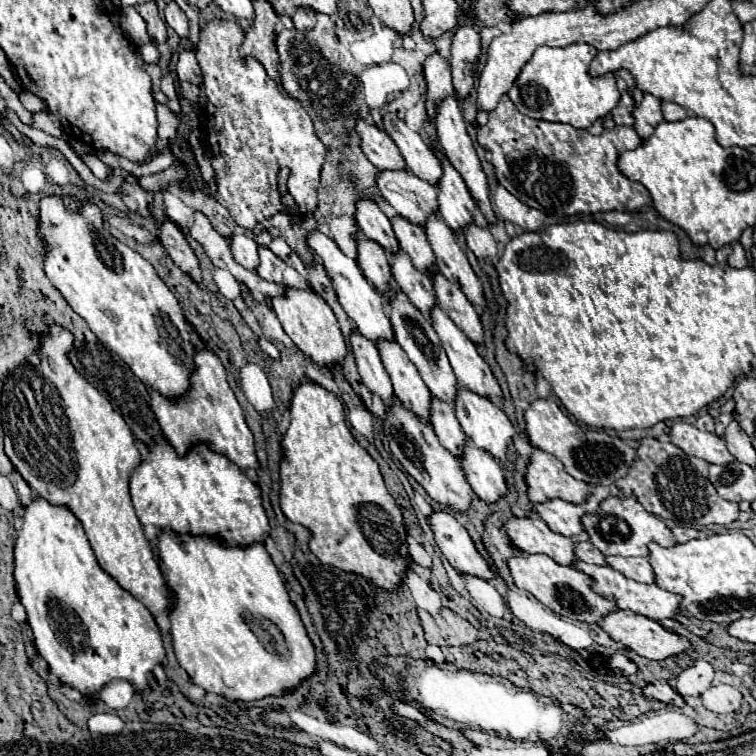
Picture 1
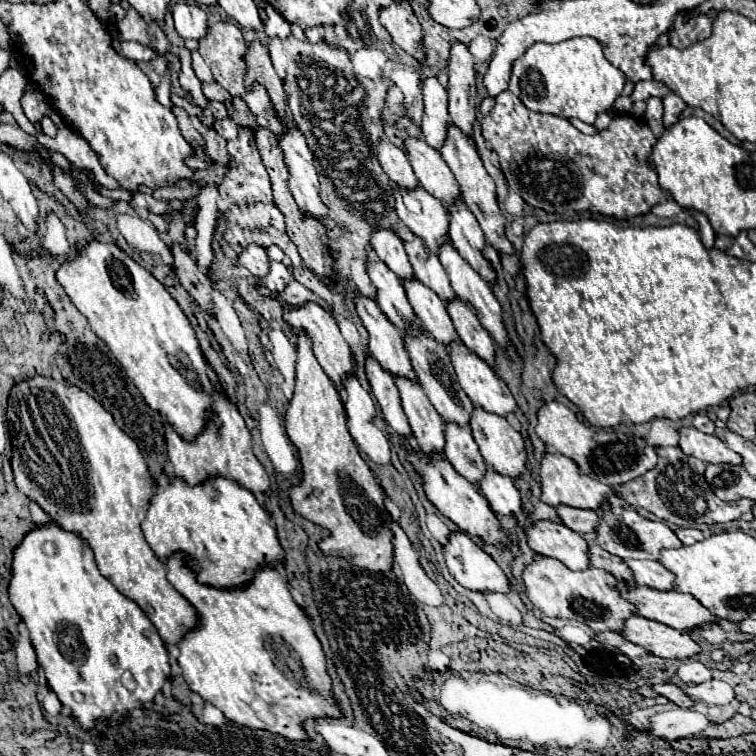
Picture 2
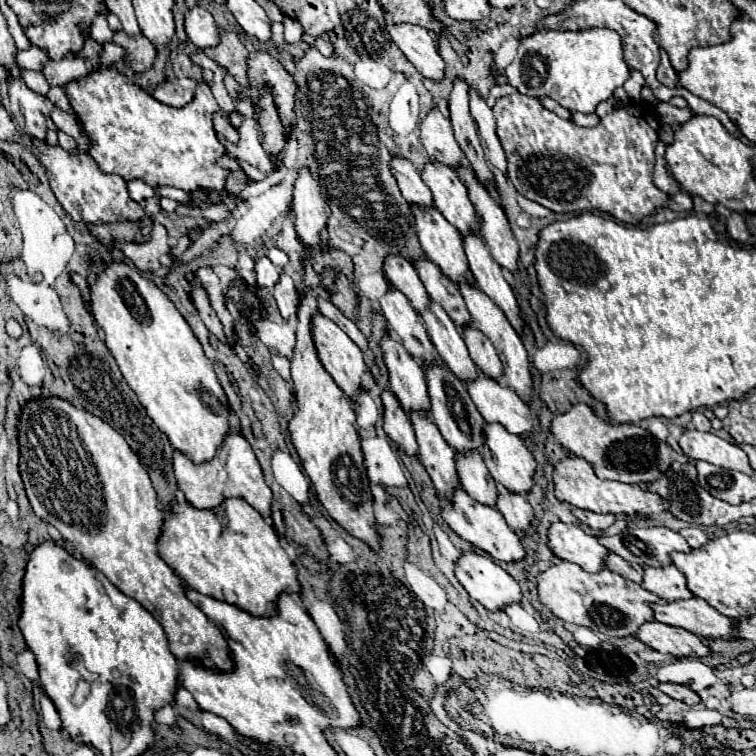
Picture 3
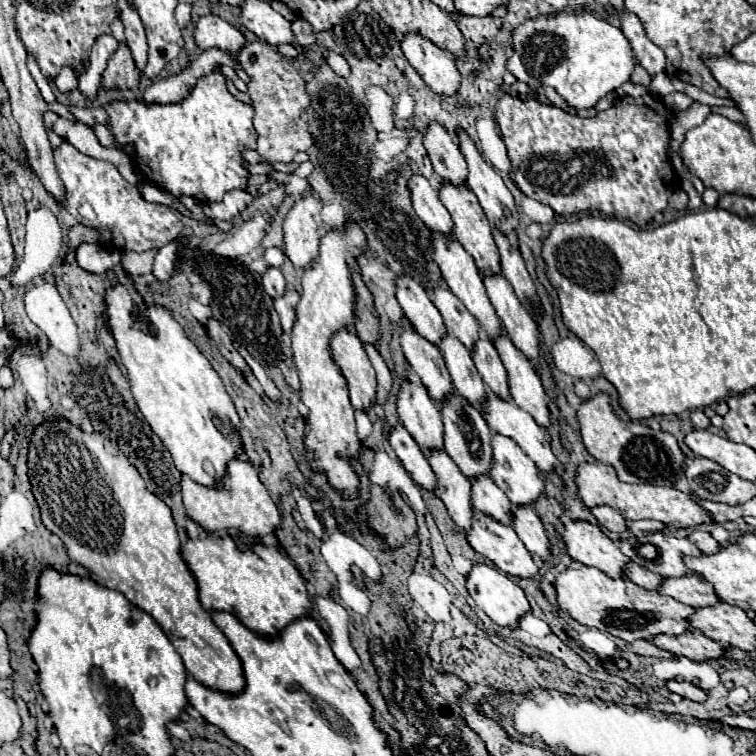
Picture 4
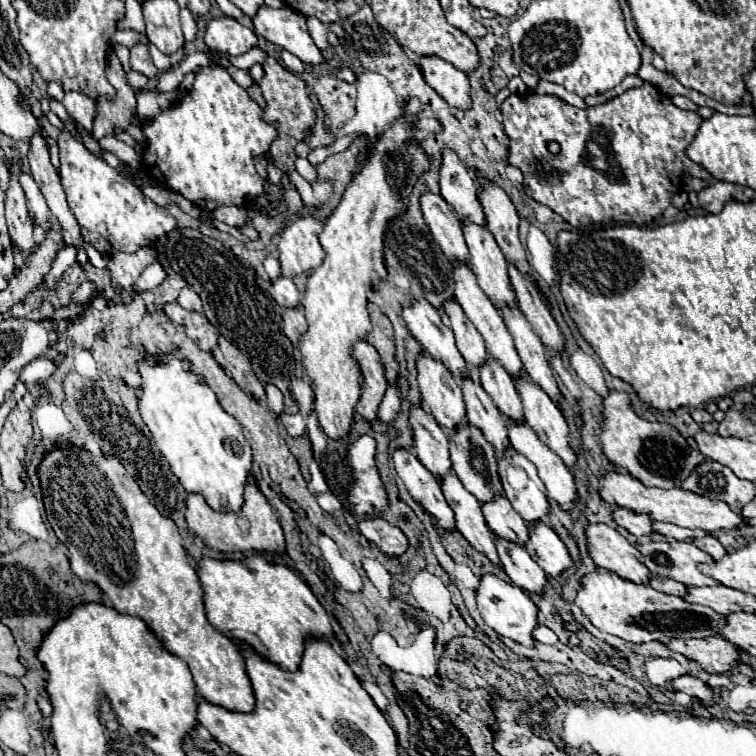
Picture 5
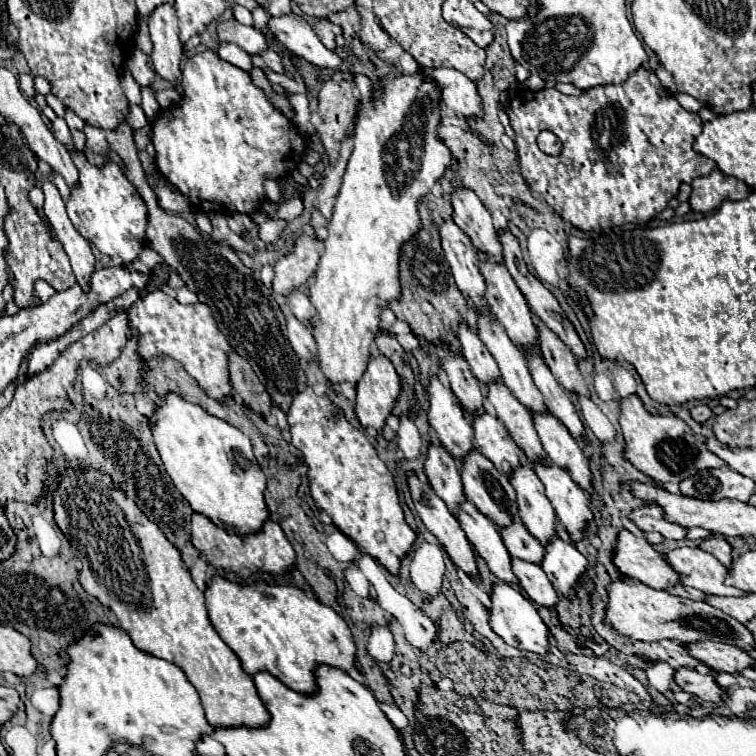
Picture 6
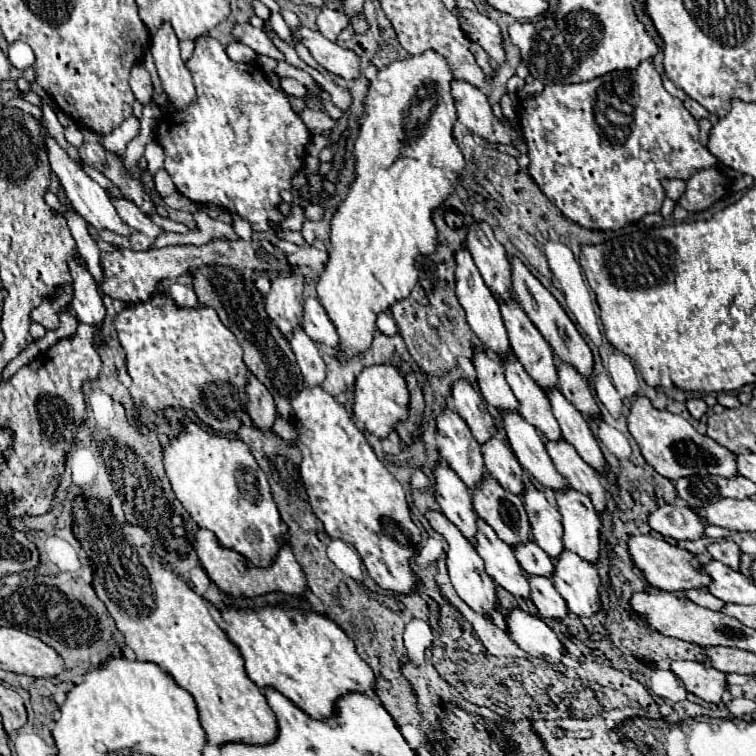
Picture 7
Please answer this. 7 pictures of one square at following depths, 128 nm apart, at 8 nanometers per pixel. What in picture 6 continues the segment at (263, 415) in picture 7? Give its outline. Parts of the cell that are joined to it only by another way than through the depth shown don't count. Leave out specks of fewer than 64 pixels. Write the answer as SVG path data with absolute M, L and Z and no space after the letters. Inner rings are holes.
M230 352L228 372L230 372L230 384L232 384L234 394L238 394L248 408L256 410L258 414L268 416L272 408L272 400L266 388L260 384L258 376L252 372L252 366L236 352Z

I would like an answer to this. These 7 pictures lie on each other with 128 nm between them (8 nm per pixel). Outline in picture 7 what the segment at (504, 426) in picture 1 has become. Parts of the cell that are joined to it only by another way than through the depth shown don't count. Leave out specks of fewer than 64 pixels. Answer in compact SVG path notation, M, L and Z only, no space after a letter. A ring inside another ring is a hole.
M528 484L524 488L522 498L524 498L526 514L528 514L528 520L530 520L534 542L550 558L556 558L564 550L564 544L562 544L562 522L560 522L558 508L552 502L548 502L544 490L538 490L532 484Z

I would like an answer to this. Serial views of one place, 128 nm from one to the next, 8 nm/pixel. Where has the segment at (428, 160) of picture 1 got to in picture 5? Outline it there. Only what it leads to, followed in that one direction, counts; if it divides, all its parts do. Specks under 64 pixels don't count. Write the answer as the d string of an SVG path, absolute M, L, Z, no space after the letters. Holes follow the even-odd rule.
M468 218L462 220L462 230L470 252L468 266L476 274L480 288L494 302L496 308L504 304L516 304L516 294L510 286L506 270L508 262L498 248L492 232L486 226L474 224Z

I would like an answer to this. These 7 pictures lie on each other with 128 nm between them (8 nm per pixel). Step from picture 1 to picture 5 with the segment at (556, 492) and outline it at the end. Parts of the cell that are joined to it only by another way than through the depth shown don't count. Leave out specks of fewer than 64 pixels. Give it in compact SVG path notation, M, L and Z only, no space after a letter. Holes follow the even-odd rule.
M606 472L600 476L600 490L598 490L600 498L608 504L616 504L622 506L630 512L636 514L648 514L652 520L660 520L660 522L670 522L676 526L684 526L684 528L700 528L704 532L714 532L720 528L736 528L742 524L742 518L724 502L720 500L710 500L704 496L698 496L694 492L688 492L684 488L670 488L670 490L660 490L660 488L648 488L644 484L640 484L638 480L634 480L628 474L622 472Z

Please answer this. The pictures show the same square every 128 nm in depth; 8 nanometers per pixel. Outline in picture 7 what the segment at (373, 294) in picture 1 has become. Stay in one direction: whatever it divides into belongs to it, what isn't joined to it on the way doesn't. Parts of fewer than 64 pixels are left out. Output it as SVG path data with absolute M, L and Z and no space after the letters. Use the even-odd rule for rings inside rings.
M438 462L434 466L434 478L436 478L436 484L434 484L436 502L440 504L440 510L452 524L460 528L460 532L468 540L474 540L478 516L472 508L470 490L460 480L460 476L444 462Z

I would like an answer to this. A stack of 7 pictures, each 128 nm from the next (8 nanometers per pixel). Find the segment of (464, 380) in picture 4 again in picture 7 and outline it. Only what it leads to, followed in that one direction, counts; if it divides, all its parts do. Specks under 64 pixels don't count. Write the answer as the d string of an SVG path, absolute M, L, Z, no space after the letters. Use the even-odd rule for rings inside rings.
M490 438L488 442L482 444L482 456L484 456L484 466L490 476L494 476L510 492L522 494L524 490L522 466L518 458L514 456L508 442Z

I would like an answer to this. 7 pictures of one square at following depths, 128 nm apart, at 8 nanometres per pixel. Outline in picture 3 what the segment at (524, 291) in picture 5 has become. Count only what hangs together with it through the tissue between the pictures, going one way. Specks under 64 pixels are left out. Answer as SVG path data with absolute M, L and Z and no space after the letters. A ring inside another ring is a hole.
M464 160L460 166L456 166L454 170L456 170L458 178L462 180L462 184L466 186L468 196L470 196L470 202L472 202L472 206L476 208L476 214L480 216L480 234L482 234L482 238L484 238L484 242L486 242L492 258L494 258L500 266L508 268L510 272L516 272L516 270L518 270L518 244L516 244L516 240L514 240L514 234L512 234L512 230L510 230L508 218L506 218L502 206L494 200L494 196L492 196L490 190L484 186L484 182L478 180L476 172L472 170L472 166L470 166L466 160Z

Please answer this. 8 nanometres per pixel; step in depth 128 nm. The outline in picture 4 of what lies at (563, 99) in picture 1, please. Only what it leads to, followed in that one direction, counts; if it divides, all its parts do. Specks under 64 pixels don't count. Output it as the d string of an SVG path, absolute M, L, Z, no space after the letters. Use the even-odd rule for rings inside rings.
M586 10L584 16L560 12L556 16L526 20L512 36L514 56L506 62L508 72L530 88L554 88L576 110L594 108L600 98L626 84L634 70L634 56L622 30L606 20L594 18Z

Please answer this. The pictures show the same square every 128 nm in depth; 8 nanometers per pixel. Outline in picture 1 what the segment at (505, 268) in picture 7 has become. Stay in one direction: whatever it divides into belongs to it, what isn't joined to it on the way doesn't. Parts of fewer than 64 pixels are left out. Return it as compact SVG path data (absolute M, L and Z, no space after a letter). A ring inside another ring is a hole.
M440 52L430 54L424 62L424 76L426 76L426 82L428 82L426 110L428 110L428 116L434 116L440 100L454 94L450 62Z

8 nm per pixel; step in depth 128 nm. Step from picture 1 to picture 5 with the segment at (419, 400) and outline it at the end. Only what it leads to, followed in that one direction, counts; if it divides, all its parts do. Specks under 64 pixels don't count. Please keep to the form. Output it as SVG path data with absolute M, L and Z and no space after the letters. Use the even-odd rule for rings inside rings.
M450 470L442 480L440 480L444 498L448 500L450 508L454 510L454 518L456 518L456 528L462 532L462 536L478 550L484 552L494 564L498 562L496 556L496 546L492 540L492 532L480 512L480 502L476 500L476 496L472 496L464 484L460 482L460 478L456 476L454 470Z

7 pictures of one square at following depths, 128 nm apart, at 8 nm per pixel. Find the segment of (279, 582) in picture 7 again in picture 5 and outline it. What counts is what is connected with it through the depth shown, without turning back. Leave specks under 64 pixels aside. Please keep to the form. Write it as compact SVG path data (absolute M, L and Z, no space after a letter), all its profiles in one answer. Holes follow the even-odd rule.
M254 482L244 488L244 504L238 512L216 512L200 494L188 494L186 500L186 522L190 530L204 540L206 546L220 552L234 550L262 550L262 552L284 552L284 534L278 516L266 496Z

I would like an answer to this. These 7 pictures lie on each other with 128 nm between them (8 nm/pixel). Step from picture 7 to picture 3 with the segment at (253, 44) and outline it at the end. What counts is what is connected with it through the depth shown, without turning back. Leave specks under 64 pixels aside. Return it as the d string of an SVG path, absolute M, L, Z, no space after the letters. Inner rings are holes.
M194 6L184 14L184 30L188 40L196 48L208 48L212 44L218 44L218 28L214 24L214 18L208 10Z

